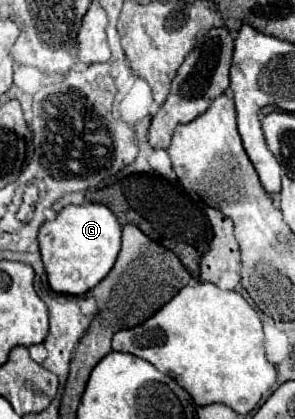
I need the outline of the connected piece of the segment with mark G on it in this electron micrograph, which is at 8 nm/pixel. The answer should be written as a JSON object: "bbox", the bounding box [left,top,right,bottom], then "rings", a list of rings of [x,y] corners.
{"bbox":[38,203,122,295],"rings":[[[100,203],[66,205],[54,221],[44,221],[38,231],[38,243],[50,289],[66,295],[84,295],[98,285],[116,263],[120,231],[122,227],[114,213]]]}

